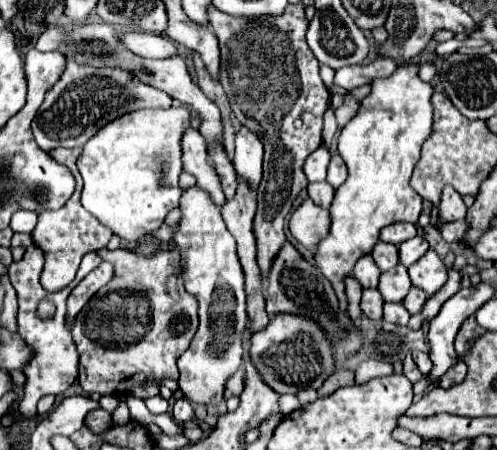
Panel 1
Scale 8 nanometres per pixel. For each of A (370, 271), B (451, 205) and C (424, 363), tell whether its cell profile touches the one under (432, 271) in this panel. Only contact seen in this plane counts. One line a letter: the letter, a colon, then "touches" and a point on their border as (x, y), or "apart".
A: apart
B: apart
C: apart

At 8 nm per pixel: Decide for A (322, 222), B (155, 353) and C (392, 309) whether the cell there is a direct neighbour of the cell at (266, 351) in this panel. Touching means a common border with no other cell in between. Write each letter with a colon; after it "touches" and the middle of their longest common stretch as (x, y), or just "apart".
A: apart
B: apart
C: apart

